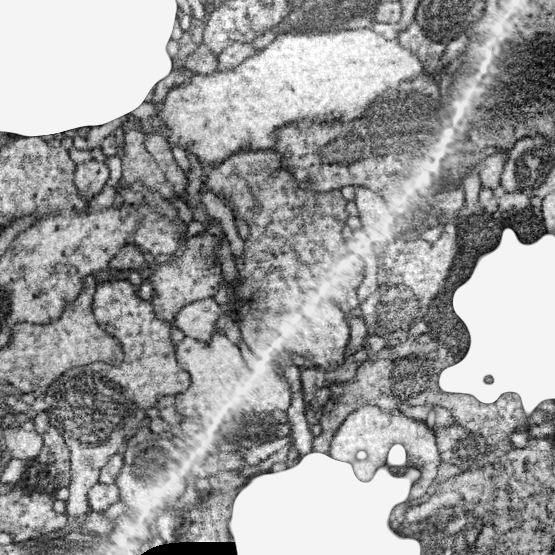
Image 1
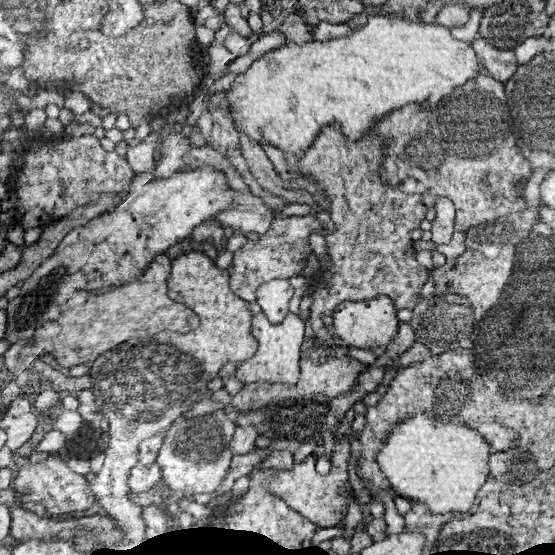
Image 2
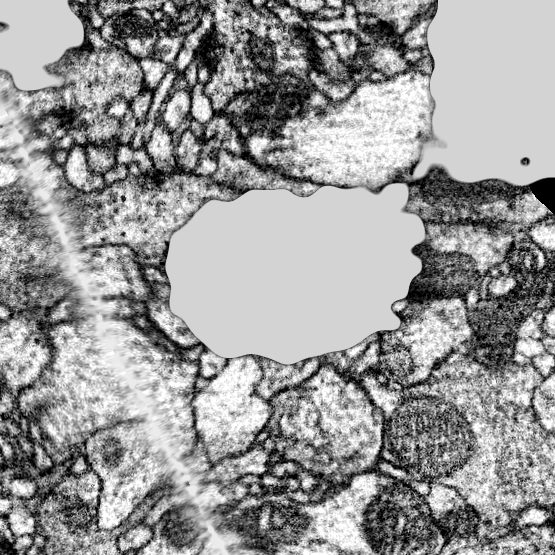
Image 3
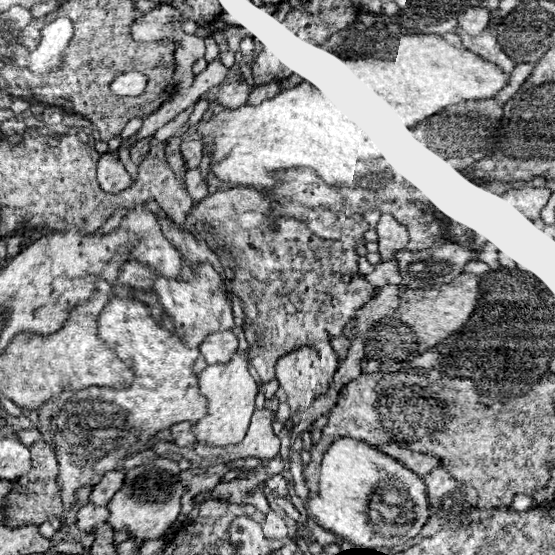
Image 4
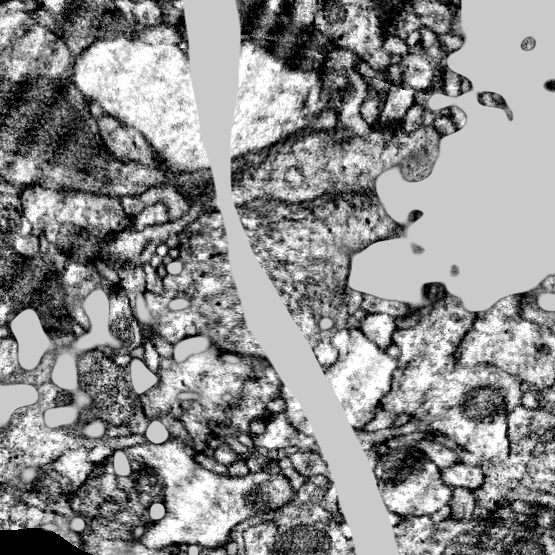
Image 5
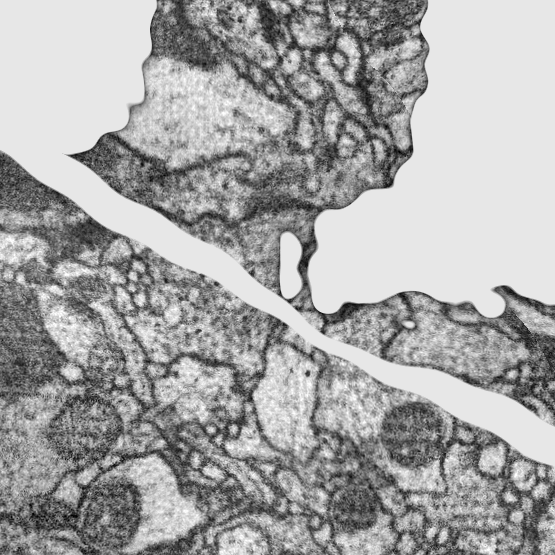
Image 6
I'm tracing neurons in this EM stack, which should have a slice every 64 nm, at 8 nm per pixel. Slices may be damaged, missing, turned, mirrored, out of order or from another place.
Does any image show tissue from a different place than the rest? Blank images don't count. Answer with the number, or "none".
none

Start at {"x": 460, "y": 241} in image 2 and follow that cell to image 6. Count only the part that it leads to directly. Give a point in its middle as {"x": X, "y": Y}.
{"x": 122, "y": 302}

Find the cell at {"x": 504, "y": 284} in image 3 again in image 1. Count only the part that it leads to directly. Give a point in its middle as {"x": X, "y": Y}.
{"x": 511, "y": 201}

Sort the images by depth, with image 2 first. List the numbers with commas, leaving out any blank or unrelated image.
2, 1, 4, 6, 5, 3

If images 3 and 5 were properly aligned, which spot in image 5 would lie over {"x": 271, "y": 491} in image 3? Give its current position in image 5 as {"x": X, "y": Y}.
{"x": 266, "y": 462}

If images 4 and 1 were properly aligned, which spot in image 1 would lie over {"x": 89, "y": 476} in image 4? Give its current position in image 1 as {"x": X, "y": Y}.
{"x": 96, "y": 452}

